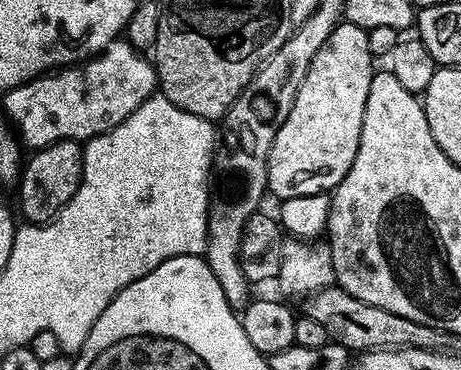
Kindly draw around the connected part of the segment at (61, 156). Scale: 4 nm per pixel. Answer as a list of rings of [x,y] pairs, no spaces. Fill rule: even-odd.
[[[65,139],[49,143],[47,147],[37,148],[34,155],[25,160],[21,176],[16,184],[18,190],[18,207],[27,224],[41,225],[55,219],[68,205],[82,181],[82,148],[83,144],[76,139]]]

